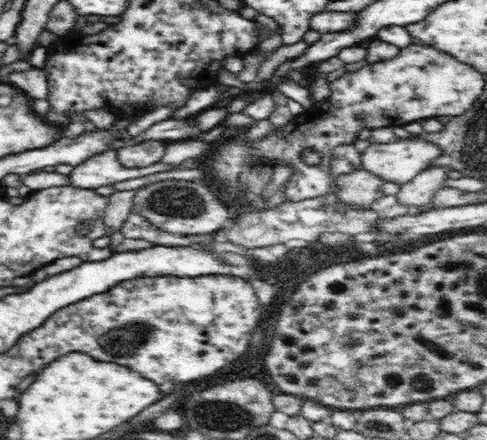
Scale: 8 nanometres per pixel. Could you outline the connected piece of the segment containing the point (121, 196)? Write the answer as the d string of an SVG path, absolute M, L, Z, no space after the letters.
M147 185L128 191L116 191L105 198L107 203L103 205L102 218L106 225L106 235L110 236L112 232L121 230L128 213L132 211L135 194L144 187Z

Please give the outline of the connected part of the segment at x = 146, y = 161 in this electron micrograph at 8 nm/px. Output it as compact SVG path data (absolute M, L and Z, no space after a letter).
M150 139L140 144L118 150L118 161L126 168L144 168L160 163L165 154L164 142Z

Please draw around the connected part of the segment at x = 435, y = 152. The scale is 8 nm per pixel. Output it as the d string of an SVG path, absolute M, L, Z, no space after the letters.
M413 135L406 139L397 139L391 143L369 143L366 152L361 155L361 164L366 171L381 177L384 181L395 182L403 185L410 182L416 175L424 169L430 168L431 162L441 155L440 147L431 142L427 142L420 135Z

